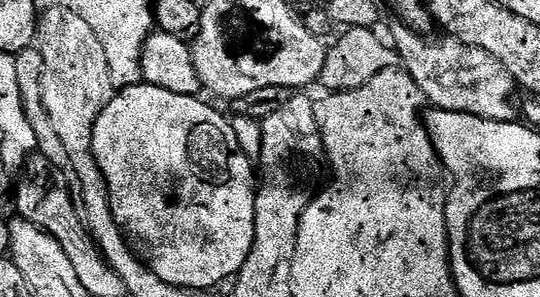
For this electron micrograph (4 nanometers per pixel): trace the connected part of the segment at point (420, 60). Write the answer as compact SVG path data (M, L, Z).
M396 23L393 26L391 40L399 64L414 78L435 108L469 113L491 121L513 120L512 96L518 93L518 86L498 59L491 57L485 49L470 47L451 35L440 35L437 41L431 41L431 36L416 33L405 25Z

